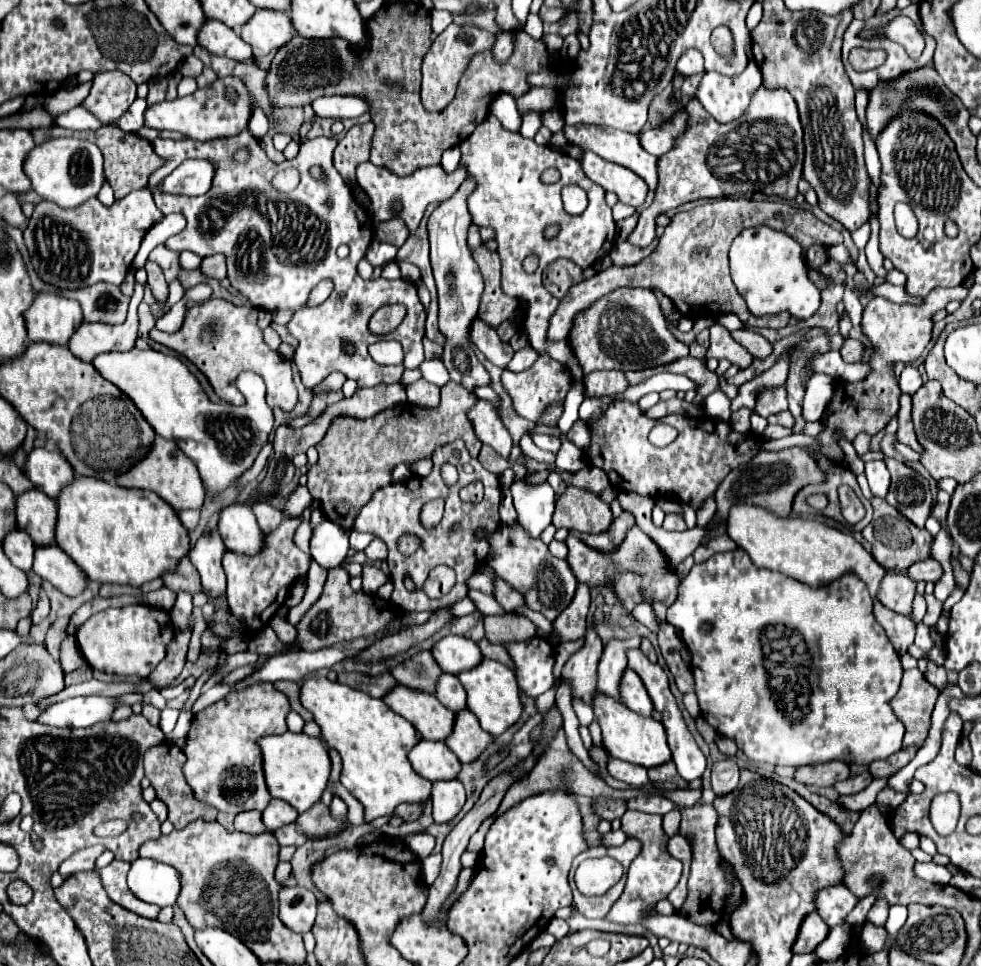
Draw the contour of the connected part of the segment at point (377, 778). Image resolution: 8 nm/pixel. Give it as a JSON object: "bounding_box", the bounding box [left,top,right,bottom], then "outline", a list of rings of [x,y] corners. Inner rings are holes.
{"bounding_box":[300,676,432,824],"outline":[[[326,676],[304,680],[300,688],[300,702],[308,712],[312,712],[326,746],[340,754],[340,782],[364,806],[366,824],[392,814],[402,802],[428,800],[432,782],[414,772],[408,762],[408,752],[414,744],[418,744],[418,736],[406,718],[392,712],[382,700],[366,696],[346,684],[330,682]]]}

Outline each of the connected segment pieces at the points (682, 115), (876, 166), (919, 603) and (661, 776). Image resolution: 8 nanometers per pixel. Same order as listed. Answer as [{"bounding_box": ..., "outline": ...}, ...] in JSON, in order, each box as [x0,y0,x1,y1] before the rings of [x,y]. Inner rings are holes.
[{"bounding_box":[638,108,686,156],"outline":[[[680,108],[666,126],[662,126],[662,128],[648,128],[638,138],[640,138],[642,148],[648,154],[662,156],[662,154],[666,154],[672,148],[674,140],[684,130],[686,130],[686,112],[684,112],[684,108]]]},{"bounding_box":[864,138,880,186],"outline":[[[868,138],[864,140],[864,146],[866,146],[866,168],[868,168],[868,174],[874,178],[874,184],[880,186],[880,160],[878,160],[878,154],[876,154],[876,144],[872,144],[874,140]]]},{"bounding_box":[912,593,926,626],"outline":[[[916,593],[913,600],[913,611],[912,611],[912,619],[915,622],[916,626],[922,622],[923,617],[926,613],[926,602],[923,596]]]},{"bounding_box":[648,760,688,786],"outline":[[[670,760],[668,764],[662,764],[662,766],[658,766],[658,768],[650,768],[648,770],[648,776],[650,776],[650,782],[674,782],[674,784],[678,784],[678,786],[686,786],[688,782],[684,782],[680,776],[678,776],[678,772],[676,772],[676,768],[674,768],[674,762]]]}]

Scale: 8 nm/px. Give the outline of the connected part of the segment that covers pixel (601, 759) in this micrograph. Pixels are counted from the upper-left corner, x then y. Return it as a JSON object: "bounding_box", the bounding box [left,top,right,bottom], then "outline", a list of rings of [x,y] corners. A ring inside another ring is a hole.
{"bounding_box":[588,746,637,789],"outline":[[[592,746],[590,750],[588,750],[588,754],[590,754],[590,758],[594,760],[594,764],[598,766],[598,776],[608,784],[608,786],[612,786],[612,788],[617,789],[631,789],[637,788],[626,783],[621,782],[620,780],[616,780],[616,778],[612,778],[610,774],[608,774],[608,770],[606,770],[606,764],[608,764],[608,756],[606,756],[606,752],[600,748],[600,746]]]}

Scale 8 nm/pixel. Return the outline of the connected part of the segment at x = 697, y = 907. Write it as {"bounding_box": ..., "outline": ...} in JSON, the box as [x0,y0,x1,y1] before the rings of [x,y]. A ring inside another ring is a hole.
{"bounding_box":[680,804,728,928],"outline":[[[710,804],[680,808],[680,814],[682,814],[680,834],[694,838],[694,846],[692,846],[694,848],[694,866],[692,866],[690,880],[688,880],[688,898],[686,898],[680,914],[698,924],[706,924],[706,926],[714,928],[714,924],[722,916],[722,908],[724,908],[724,900],[726,900],[726,892],[728,892],[728,882],[726,882],[724,870],[720,866],[720,854],[718,854],[716,838],[714,838],[718,814],[716,814],[714,806],[710,806]]]}

